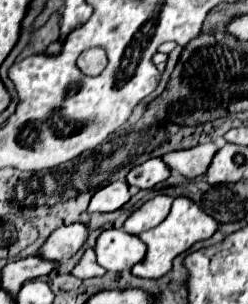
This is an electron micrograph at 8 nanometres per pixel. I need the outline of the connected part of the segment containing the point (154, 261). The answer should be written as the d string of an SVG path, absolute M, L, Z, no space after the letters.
M177 197L173 201L173 209L171 213L167 215L167 219L163 223L159 223L157 227L153 227L151 231L145 231L143 235L139 235L139 239L147 245L147 253L143 257L143 261L139 261L131 273L137 275L137 277L147 277L147 279L159 279L163 277L165 273L169 273L171 269L171 261L187 251L195 241L201 241L201 239L209 239L215 231L217 231L217 221L207 215L205 211L201 211L201 207L191 201L189 197Z

